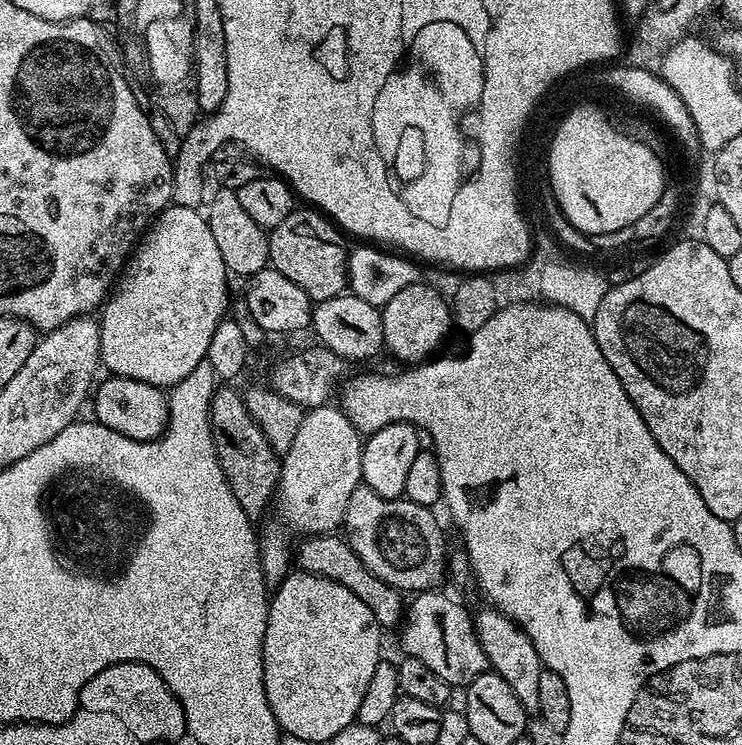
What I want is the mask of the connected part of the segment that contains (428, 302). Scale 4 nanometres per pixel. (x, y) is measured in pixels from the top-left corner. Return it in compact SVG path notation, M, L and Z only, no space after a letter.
M419 282L406 286L404 290L399 290L398 294L386 302L382 307L380 317L382 318L382 334L384 335L384 348L392 351L403 363L408 366L415 366L427 361L431 352L441 351L440 343L448 336L448 331L453 331L454 321L449 301L444 300L444 296L436 288L431 288L427 282Z

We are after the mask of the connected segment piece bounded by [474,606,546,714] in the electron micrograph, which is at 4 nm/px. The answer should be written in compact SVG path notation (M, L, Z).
M484 606L480 613L478 611L475 613L474 619L476 637L486 654L489 669L506 678L506 683L510 686L510 690L514 690L518 702L522 702L525 712L539 713L538 685L546 669L538 658L538 650L534 650L534 642L511 618L503 616L497 608Z

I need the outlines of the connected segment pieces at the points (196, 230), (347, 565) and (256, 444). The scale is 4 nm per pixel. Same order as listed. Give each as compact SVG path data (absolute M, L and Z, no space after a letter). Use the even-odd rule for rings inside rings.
M177 204L165 208L141 235L134 249L134 258L125 263L102 305L98 316L101 365L105 369L108 367L107 371L113 376L134 378L165 390L182 382L198 362L206 359L210 338L229 311L228 280L230 273L222 262L214 234L210 234L205 213Z
M317 534L301 539L300 549L297 547L294 552L294 560L299 571L325 576L346 586L350 594L358 594L358 598L362 598L363 604L370 610L370 614L374 614L381 629L395 629L406 612L405 597L399 588L391 588L389 584L382 582L382 578L378 578L378 574L371 572L360 560L359 554L348 545L347 539L340 537L339 540L338 537L336 534Z
M232 386L220 387L213 391L212 410L210 413L212 418L212 441L214 442L216 457L220 463L222 474L228 479L230 490L234 490L234 498L238 498L238 506L242 506L242 510L246 510L248 516L259 518L264 512L264 507L268 504L268 499L271 496L273 499L274 493L277 491L280 483L282 460L270 446L270 442L266 438L266 434L258 426L258 422L254 422L254 418L246 410L243 395L239 391L236 393Z

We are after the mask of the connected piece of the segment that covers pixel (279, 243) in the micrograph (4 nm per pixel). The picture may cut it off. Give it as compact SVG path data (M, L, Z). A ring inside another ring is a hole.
M304 206L301 212L300 209L293 210L286 222L268 232L268 262L278 270L278 274L286 274L290 282L302 286L302 290L306 290L306 294L314 302L343 296L349 287L350 253L349 246L344 245L344 239L345 233L329 217Z

